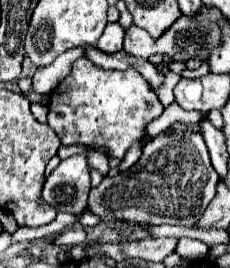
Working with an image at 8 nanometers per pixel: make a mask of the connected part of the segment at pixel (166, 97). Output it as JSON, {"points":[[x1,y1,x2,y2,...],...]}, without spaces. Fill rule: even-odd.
{"points":[[168,73,166,79,164,79,164,83,162,83,162,87,156,91,156,93,158,93,158,99,160,99,160,103,162,103,164,107,168,107,168,105,174,101,174,87,176,87,176,83,178,83,180,79,182,79,182,77,176,75,176,73]]}

